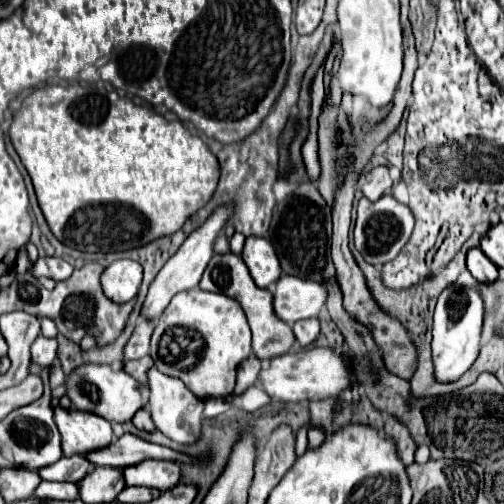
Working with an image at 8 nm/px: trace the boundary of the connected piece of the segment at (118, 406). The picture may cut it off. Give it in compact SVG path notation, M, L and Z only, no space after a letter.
M90 362L82 364L68 374L64 386L66 386L66 396L70 398L74 408L96 412L110 422L132 420L134 412L146 406L146 394L144 394L146 386L136 382L122 368L110 366L110 364L90 364Z

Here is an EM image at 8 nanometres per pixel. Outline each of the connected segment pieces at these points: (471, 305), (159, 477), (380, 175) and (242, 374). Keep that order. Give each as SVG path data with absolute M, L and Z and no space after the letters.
M448 286L436 304L434 312L434 328L432 328L432 362L434 362L434 380L438 382L454 382L458 380L476 360L480 332L482 332L482 314L484 304L474 286L456 290Z
M144 460L136 466L124 468L124 478L128 486L148 486L148 488L174 488L180 482L182 472L178 462L166 460Z
M378 166L378 168L372 168L366 176L364 176L364 182L362 182L362 194L364 198L376 202L384 192L388 192L392 188L392 180L390 180L390 174L388 174L388 168L384 166Z
M250 354L242 364L240 364L240 370L238 370L238 382L236 382L236 390L246 390L248 386L254 386L258 384L256 378L258 378L258 372L260 372L260 360Z

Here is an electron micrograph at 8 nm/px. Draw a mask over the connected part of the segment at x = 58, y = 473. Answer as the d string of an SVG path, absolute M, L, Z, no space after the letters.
M70 456L70 458L60 458L56 464L46 466L40 470L42 480L52 480L52 482L78 482L82 476L90 474L94 464L86 460L86 456Z

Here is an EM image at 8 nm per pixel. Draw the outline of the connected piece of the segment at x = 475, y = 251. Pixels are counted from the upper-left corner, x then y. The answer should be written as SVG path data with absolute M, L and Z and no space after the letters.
M472 248L468 252L468 270L482 284L492 284L498 280L496 264L492 264L480 248Z

